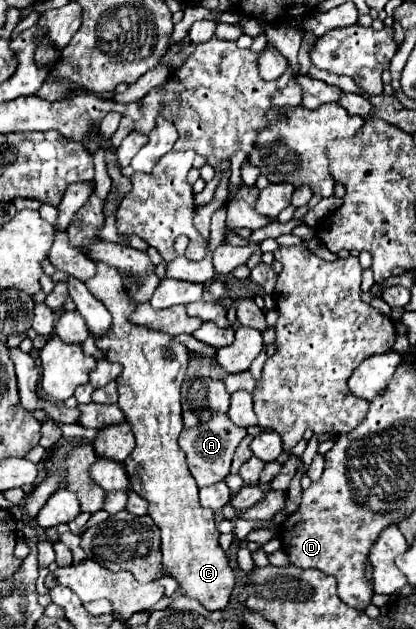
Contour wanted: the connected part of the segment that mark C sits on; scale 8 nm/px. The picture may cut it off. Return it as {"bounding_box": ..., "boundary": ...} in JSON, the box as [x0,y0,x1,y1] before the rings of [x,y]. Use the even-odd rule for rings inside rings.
{"bounding_box":[85,262,235,612],"boundary":[[[95,262],[95,266],[97,272],[85,282],[85,286],[113,316],[109,332],[95,338],[95,344],[105,352],[107,360],[123,366],[123,372],[117,380],[117,406],[123,410],[125,422],[131,424],[135,434],[135,448],[123,462],[125,472],[131,480],[131,488],[149,502],[149,516],[161,530],[163,574],[175,578],[179,590],[185,596],[195,598],[209,612],[223,610],[229,604],[235,586],[235,572],[219,546],[219,532],[215,528],[213,512],[201,508],[197,484],[189,474],[183,450],[177,444],[177,438],[183,430],[179,388],[187,370],[187,348],[169,334],[129,322],[135,302],[127,294],[125,276],[121,276],[117,268],[103,262]]]}

